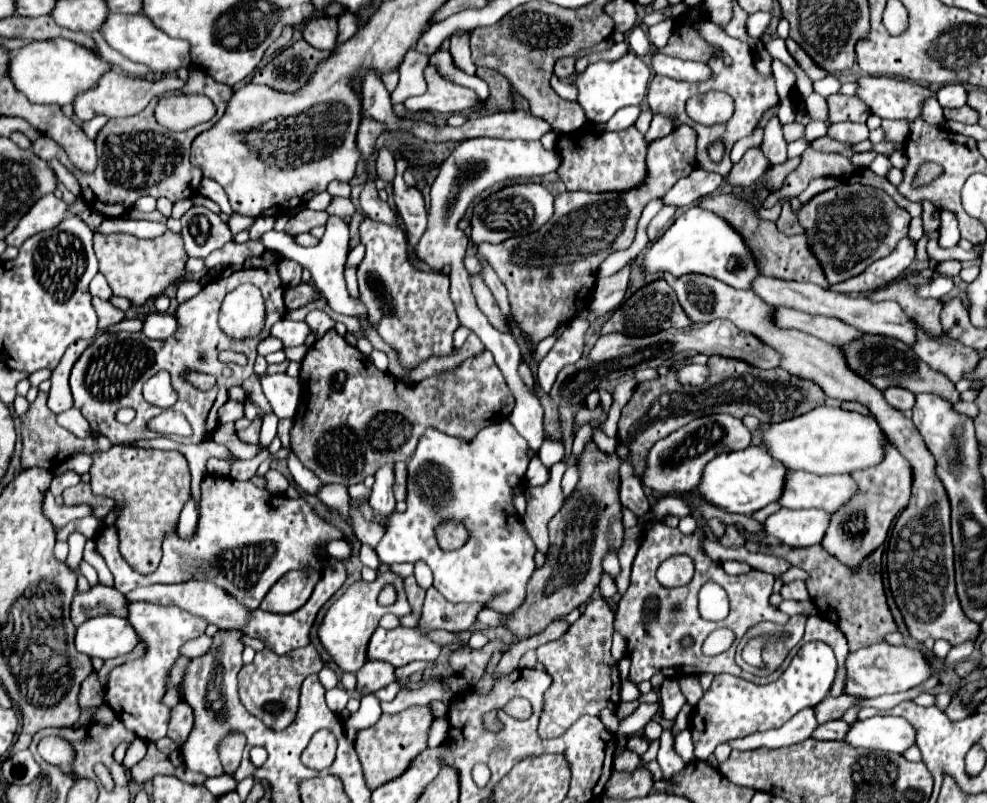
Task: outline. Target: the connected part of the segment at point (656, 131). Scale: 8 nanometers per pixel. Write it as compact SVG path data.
M656 114L654 120L652 120L652 124L650 124L650 130L644 134L644 140L646 140L646 144L650 144L650 142L654 142L658 138L668 136L670 132L672 132L672 120Z

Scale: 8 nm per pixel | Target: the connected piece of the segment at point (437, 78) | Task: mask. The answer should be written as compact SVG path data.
M428 66L424 70L424 78L428 84L428 90L422 96L408 98L404 102L406 110L410 112L440 112L440 114L452 114L452 112L464 112L478 104L478 96L464 86L458 86L454 82L444 80L434 66Z

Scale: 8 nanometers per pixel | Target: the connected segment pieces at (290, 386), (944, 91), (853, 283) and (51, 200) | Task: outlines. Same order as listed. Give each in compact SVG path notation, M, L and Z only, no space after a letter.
M288 374L262 376L262 388L278 418L294 418L300 402L300 380Z
M946 84L938 90L936 98L942 108L960 108L966 104L966 88L962 84Z
M904 238L896 246L896 250L888 254L884 260L876 260L876 264L868 266L868 270L864 270L862 274L854 276L852 280L834 284L830 288L842 294L852 294L852 292L866 294L866 292L874 292L876 288L884 288L884 284L890 284L892 280L904 276L904 272L910 268L914 260L914 252L916 252L916 244L910 238Z
M54 194L42 196L36 204L32 204L30 212L26 212L20 218L18 226L6 236L6 244L18 248L30 236L56 228L66 218L66 212L68 212L68 206L64 200L56 198Z

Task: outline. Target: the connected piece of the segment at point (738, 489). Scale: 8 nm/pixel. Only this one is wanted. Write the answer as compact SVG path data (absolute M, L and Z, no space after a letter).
M748 446L738 452L726 452L716 456L716 460L710 460L706 464L700 484L698 494L708 502L718 508L724 508L726 512L736 512L736 514L752 514L760 508L764 508L770 502L776 502L778 496L782 494L784 488L784 478L786 478L786 468L776 462L766 448L762 446Z

